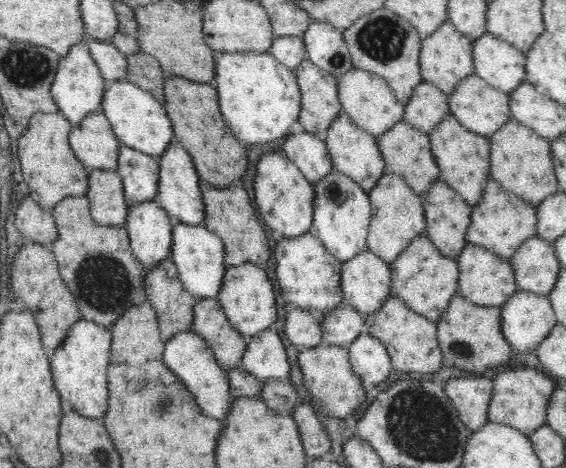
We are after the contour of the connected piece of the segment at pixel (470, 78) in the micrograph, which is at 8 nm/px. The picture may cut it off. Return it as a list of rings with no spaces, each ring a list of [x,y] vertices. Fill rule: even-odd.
[[[475,73],[464,77],[448,95],[447,101],[452,115],[462,124],[462,127],[485,137],[494,135],[495,131],[512,118],[509,94],[492,87]]]

